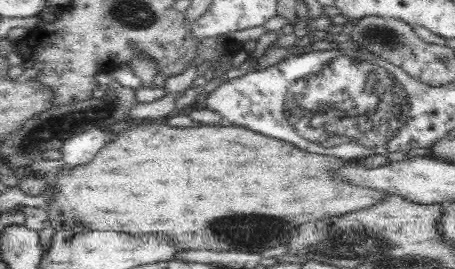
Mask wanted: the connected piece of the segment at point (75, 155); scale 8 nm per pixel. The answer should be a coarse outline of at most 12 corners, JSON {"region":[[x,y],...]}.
{"region":[[91,127],[62,145],[66,167],[94,159],[109,131]]}

